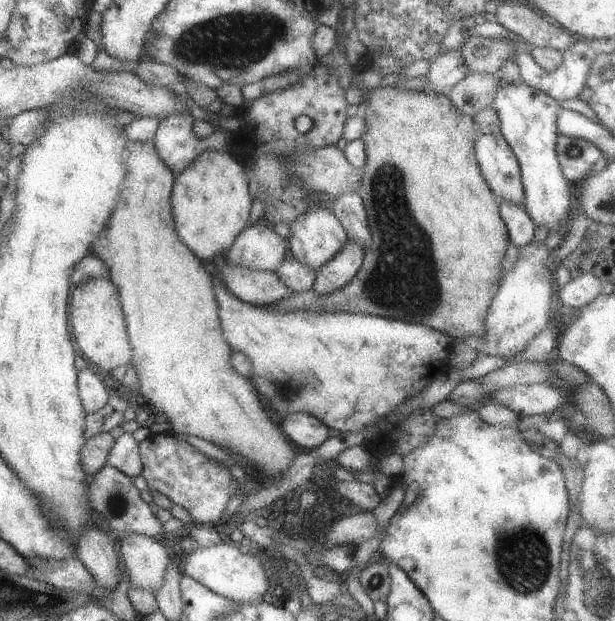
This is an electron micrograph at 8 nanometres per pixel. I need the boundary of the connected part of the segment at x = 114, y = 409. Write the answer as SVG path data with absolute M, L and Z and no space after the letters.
M117 395L108 396L107 402L94 413L86 413L84 416L84 438L96 436L98 432L108 432L116 426L121 426L124 419L124 411L136 401L126 401Z

